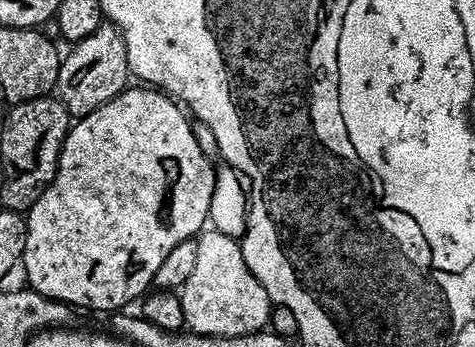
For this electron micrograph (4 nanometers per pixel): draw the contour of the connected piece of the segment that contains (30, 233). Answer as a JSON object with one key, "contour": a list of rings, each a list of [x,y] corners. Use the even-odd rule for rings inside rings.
{"contour":[[[130,87],[125,90],[124,93],[119,94],[115,99],[111,99],[111,103],[107,103],[103,107],[99,107],[99,111],[95,111],[91,115],[80,118],[70,128],[67,139],[65,140],[65,146],[61,148],[61,162],[57,165],[57,174],[55,179],[47,187],[47,191],[42,197],[35,203],[35,207],[29,210],[27,214],[27,220],[29,222],[29,230],[27,231],[27,251],[25,252],[25,259],[23,262],[23,270],[29,276],[29,282],[27,282],[28,288],[37,292],[41,296],[45,296],[46,299],[51,301],[61,301],[64,305],[72,305],[74,309],[78,311],[84,311],[84,309],[94,309],[97,313],[106,313],[106,315],[112,315],[118,311],[125,311],[130,308],[129,304],[140,302],[142,298],[146,296],[154,288],[153,280],[155,275],[159,275],[159,267],[163,267],[163,262],[167,260],[167,255],[171,255],[171,251],[175,251],[175,247],[179,247],[179,243],[184,241],[192,241],[206,228],[209,221],[209,212],[211,211],[211,199],[215,195],[215,183],[217,182],[217,170],[213,164],[207,159],[207,155],[203,155],[203,147],[199,143],[199,139],[195,139],[195,131],[193,130],[193,121],[187,116],[186,110],[182,108],[180,104],[174,98],[152,88],[152,87]]]}

